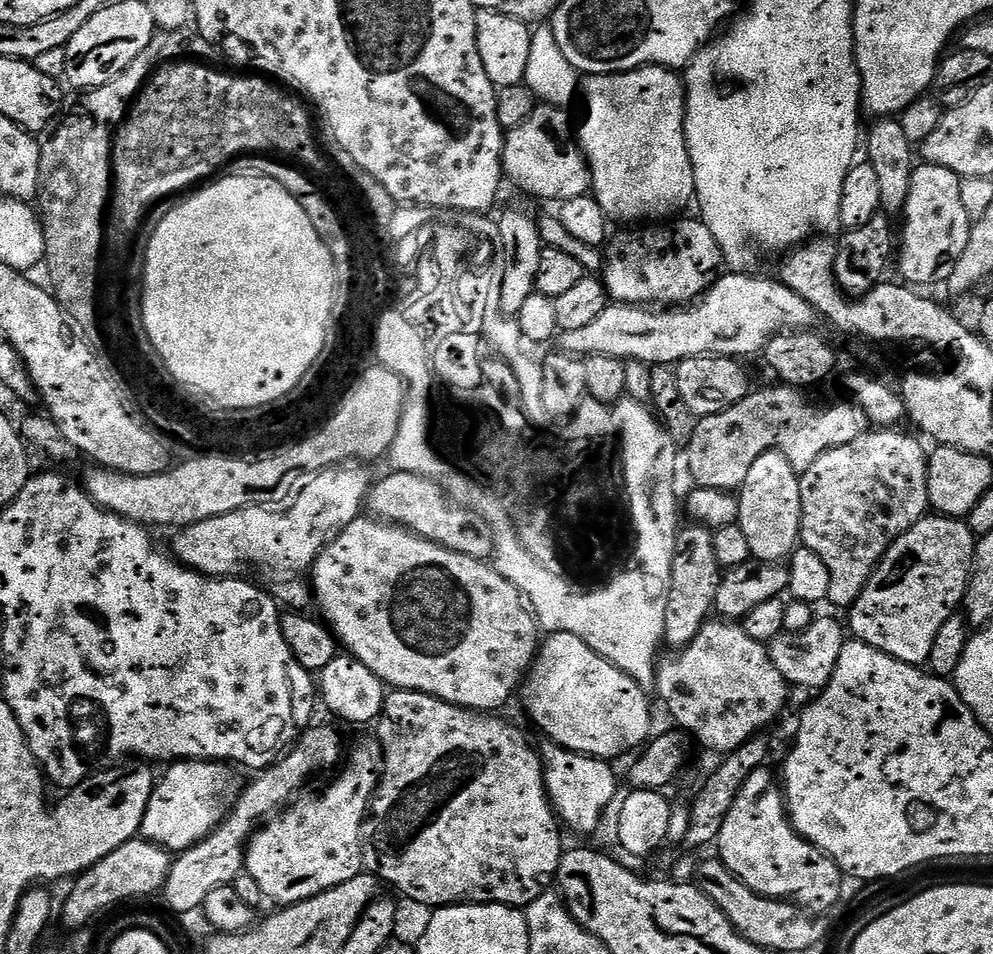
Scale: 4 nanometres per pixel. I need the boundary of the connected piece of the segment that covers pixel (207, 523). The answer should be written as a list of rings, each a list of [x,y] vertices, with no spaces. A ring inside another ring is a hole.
[[[345,462],[330,468],[323,468],[322,471],[315,473],[315,475],[309,479],[312,481],[310,481],[309,484],[297,494],[296,501],[294,501],[294,496],[291,503],[287,505],[289,508],[286,509],[285,512],[276,512],[280,510],[273,510],[268,506],[253,506],[250,508],[239,508],[238,511],[231,512],[230,514],[222,514],[221,516],[206,518],[205,520],[199,520],[198,522],[189,524],[187,528],[179,529],[179,531],[175,533],[176,541],[173,542],[172,548],[170,547],[171,555],[175,557],[175,559],[179,560],[185,568],[192,568],[196,572],[202,573],[204,576],[236,578],[241,575],[240,568],[246,567],[247,564],[257,564],[257,566],[260,568],[289,568],[289,570],[292,571],[289,573],[292,574],[303,573],[300,571],[302,571],[303,568],[304,571],[311,569],[312,565],[315,564],[316,560],[320,556],[320,551],[322,551],[322,549],[326,547],[346,525],[348,525],[350,522],[354,522],[357,516],[361,515],[362,509],[365,507],[368,498],[368,491],[371,490],[374,483],[374,475],[372,476],[372,472],[368,468],[371,467],[364,462]]]

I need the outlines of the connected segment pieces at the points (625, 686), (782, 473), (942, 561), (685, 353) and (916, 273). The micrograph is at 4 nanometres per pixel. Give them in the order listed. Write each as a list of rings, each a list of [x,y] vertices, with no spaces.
[[[553,632],[543,637],[532,667],[523,681],[523,692],[524,708],[529,718],[548,735],[545,737],[551,743],[560,744],[571,752],[583,752],[586,756],[611,761],[617,756],[643,749],[653,735],[649,693],[638,682],[634,682],[634,678],[618,670],[618,666],[590,650],[590,646],[586,646],[586,642],[574,634]]]
[[[782,451],[767,452],[750,466],[743,488],[739,489],[740,529],[750,538],[753,557],[767,564],[787,561],[800,544],[802,522],[801,473]]]
[[[939,514],[925,515],[909,532],[892,543],[888,553],[873,570],[858,602],[852,604],[847,613],[848,620],[846,619],[851,635],[890,654],[896,660],[917,666],[927,665],[934,638],[938,638],[938,630],[942,630],[946,618],[957,615],[964,603],[964,596],[968,593],[968,579],[972,576],[977,539],[963,519]]]
[[[729,271],[721,275],[699,300],[687,306],[668,306],[657,310],[655,307],[639,304],[609,303],[608,308],[602,310],[602,314],[598,314],[598,318],[594,318],[594,322],[589,322],[585,328],[560,332],[559,347],[581,358],[609,356],[625,362],[637,360],[649,366],[675,366],[681,360],[695,356],[759,357],[765,346],[776,336],[790,332],[807,332],[817,327],[818,313],[812,309],[810,302],[806,302],[806,298],[794,294],[794,290],[780,283],[779,279],[767,280],[764,276],[752,275],[748,272]]]
[[[917,163],[912,169],[910,194],[902,213],[904,229],[898,232],[898,260],[900,272],[909,285],[932,284],[935,280],[946,282],[956,263],[970,242],[972,221],[962,207],[962,197],[958,186],[961,177],[946,166]]]

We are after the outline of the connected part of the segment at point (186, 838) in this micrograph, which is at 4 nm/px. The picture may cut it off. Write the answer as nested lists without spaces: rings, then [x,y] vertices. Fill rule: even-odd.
[[[182,760],[169,768],[172,769],[161,780],[159,777],[152,789],[139,835],[168,849],[169,853],[179,854],[212,834],[233,807],[238,787],[236,788],[236,776],[231,772],[233,769],[224,762]]]

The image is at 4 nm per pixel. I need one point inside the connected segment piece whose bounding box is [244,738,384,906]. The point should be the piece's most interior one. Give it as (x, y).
(315, 844)

